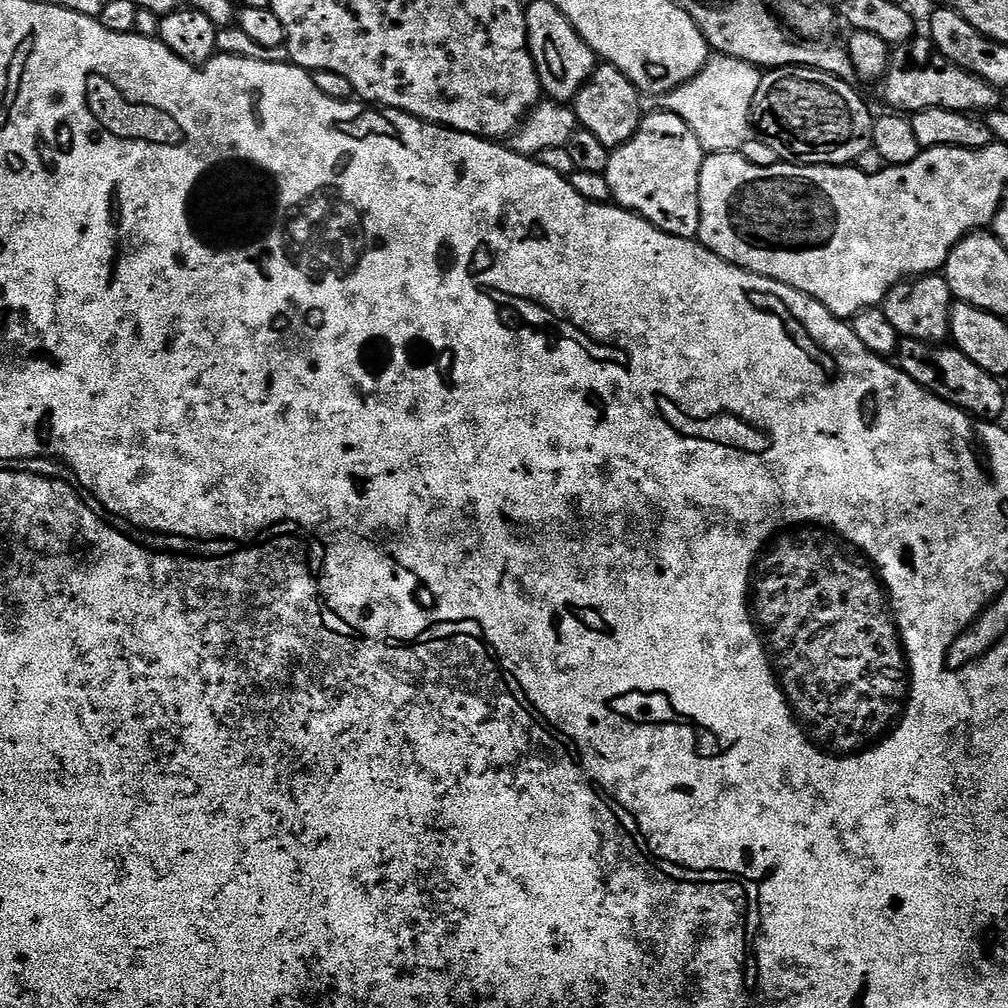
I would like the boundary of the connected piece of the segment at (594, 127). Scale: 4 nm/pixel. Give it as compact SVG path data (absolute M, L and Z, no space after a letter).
M607 62L597 63L592 77L576 95L574 101L576 123L583 131L594 134L594 138L598 138L598 142L602 142L602 146L609 150L620 148L626 142L630 142L632 135L640 128L642 119L640 99L642 99L640 89L630 82L630 78L626 78L626 74L622 74L622 70Z

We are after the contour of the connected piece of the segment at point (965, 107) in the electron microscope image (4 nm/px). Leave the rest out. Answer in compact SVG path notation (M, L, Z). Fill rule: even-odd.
M913 38L899 45L891 53L888 73L884 75L882 87L884 87L884 100L892 107L889 109L900 114L911 114L931 108L945 108L969 114L987 114L999 109L1002 104L999 89L990 87L977 76L971 76L957 64L951 64L937 50L931 39Z

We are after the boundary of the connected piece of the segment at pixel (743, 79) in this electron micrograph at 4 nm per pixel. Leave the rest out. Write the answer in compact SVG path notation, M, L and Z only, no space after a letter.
M713 55L704 69L694 78L655 97L654 104L659 111L678 114L698 138L705 153L739 152L740 147L750 138L752 128L752 103L758 94L761 69L738 58Z

